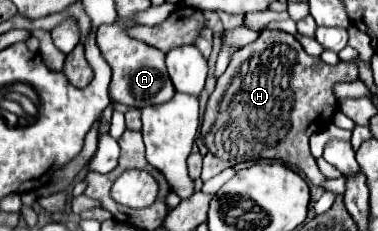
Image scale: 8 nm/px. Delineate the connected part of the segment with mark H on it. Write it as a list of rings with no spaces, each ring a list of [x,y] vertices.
[[[261,31],[257,41],[245,45],[231,57],[227,71],[217,79],[215,91],[207,101],[207,109],[197,137],[197,147],[203,157],[201,179],[207,181],[223,169],[233,167],[241,161],[279,159],[291,165],[295,163],[307,175],[307,179],[311,179],[315,185],[321,185],[325,177],[321,175],[315,159],[309,153],[309,137],[331,125],[339,103],[333,87],[337,83],[349,83],[357,79],[359,75],[355,63],[341,61],[337,65],[327,65],[319,57],[309,57],[293,35],[283,31]]]

